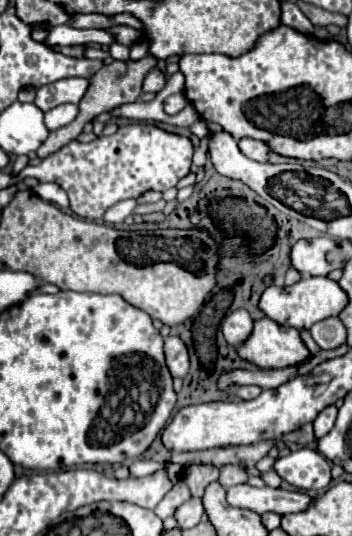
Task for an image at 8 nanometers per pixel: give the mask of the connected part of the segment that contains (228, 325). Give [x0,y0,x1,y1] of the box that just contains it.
[222,309,252,345]

